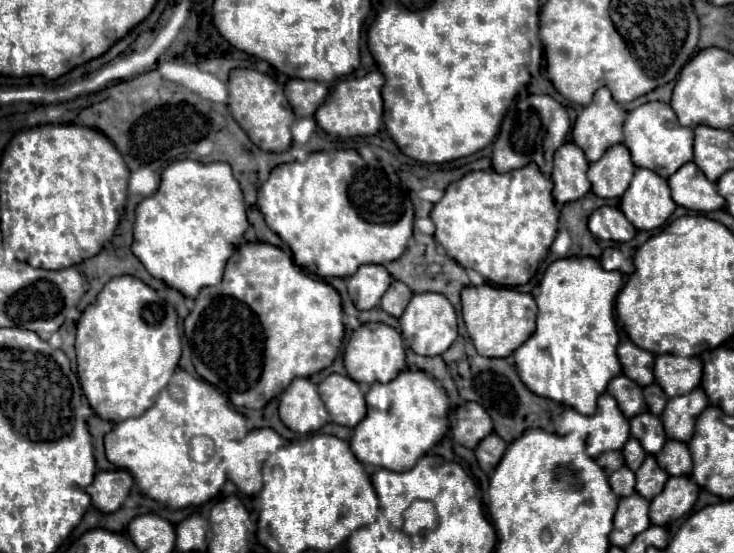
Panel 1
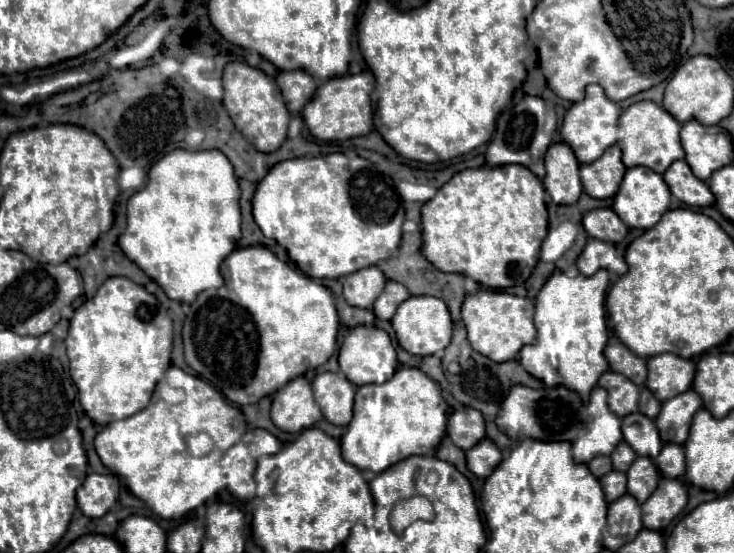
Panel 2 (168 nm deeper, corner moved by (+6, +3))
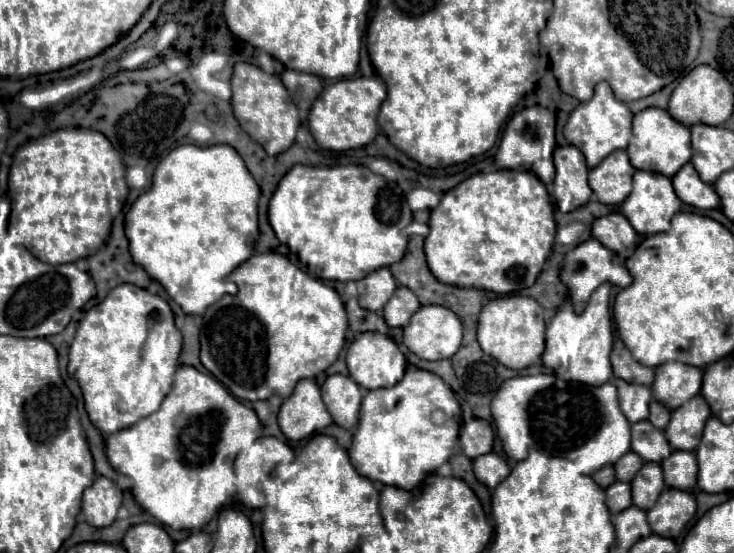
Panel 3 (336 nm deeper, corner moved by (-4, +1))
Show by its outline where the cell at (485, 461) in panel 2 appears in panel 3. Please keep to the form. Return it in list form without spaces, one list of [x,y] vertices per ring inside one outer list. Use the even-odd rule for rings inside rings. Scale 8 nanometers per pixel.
[[[496,453],[480,455],[480,459],[474,459],[474,475],[488,489],[494,489],[502,479],[506,479],[508,471],[510,471],[510,467]]]

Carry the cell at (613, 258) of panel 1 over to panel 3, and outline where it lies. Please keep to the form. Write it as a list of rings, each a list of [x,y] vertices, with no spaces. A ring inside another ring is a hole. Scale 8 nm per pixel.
[[[586,239],[574,249],[570,249],[562,263],[560,263],[560,281],[568,287],[568,297],[572,301],[574,313],[580,313],[584,305],[588,303],[594,289],[598,289],[602,283],[610,283],[616,287],[628,287],[632,283],[632,275],[628,275],[628,269],[624,267],[624,259],[618,257],[614,251],[606,249],[598,239]]]

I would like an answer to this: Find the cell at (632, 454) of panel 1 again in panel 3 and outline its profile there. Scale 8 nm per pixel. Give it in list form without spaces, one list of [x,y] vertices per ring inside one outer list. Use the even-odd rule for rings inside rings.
[[[628,451],[626,455],[622,455],[622,457],[614,463],[616,479],[618,479],[618,481],[624,481],[624,483],[630,483],[630,481],[634,479],[636,471],[640,471],[642,465],[644,465],[644,461],[642,461],[636,453]]]

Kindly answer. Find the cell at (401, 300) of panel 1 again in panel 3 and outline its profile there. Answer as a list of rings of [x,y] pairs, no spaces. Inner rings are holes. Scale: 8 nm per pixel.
[[[398,287],[392,295],[392,299],[386,303],[384,307],[384,319],[390,327],[406,327],[410,317],[420,309],[420,301],[418,297],[406,289],[406,287]]]

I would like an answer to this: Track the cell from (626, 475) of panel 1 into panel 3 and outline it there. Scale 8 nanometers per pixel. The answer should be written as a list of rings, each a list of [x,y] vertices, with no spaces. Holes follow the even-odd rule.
[[[612,483],[612,487],[606,489],[606,507],[610,513],[620,513],[632,505],[632,493],[628,483]]]

